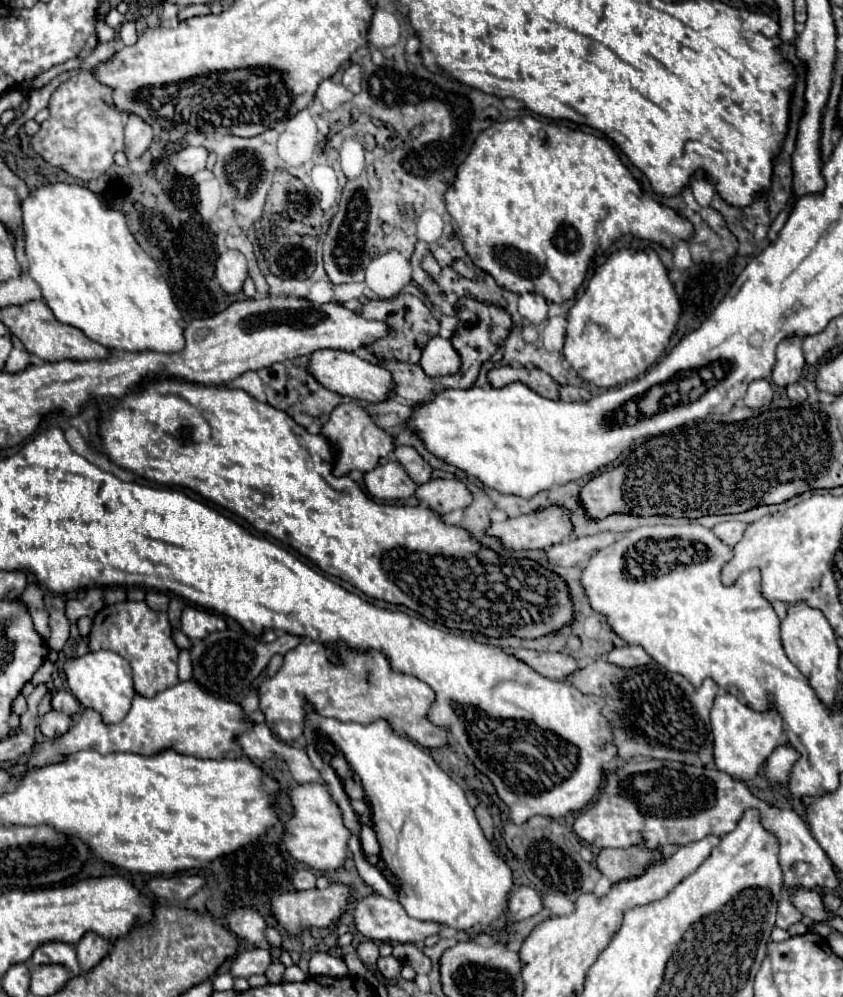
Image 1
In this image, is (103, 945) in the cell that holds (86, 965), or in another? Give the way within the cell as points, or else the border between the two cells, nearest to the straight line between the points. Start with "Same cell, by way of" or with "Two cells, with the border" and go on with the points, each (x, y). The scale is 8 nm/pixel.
Same cell, by way of (94, 954)

